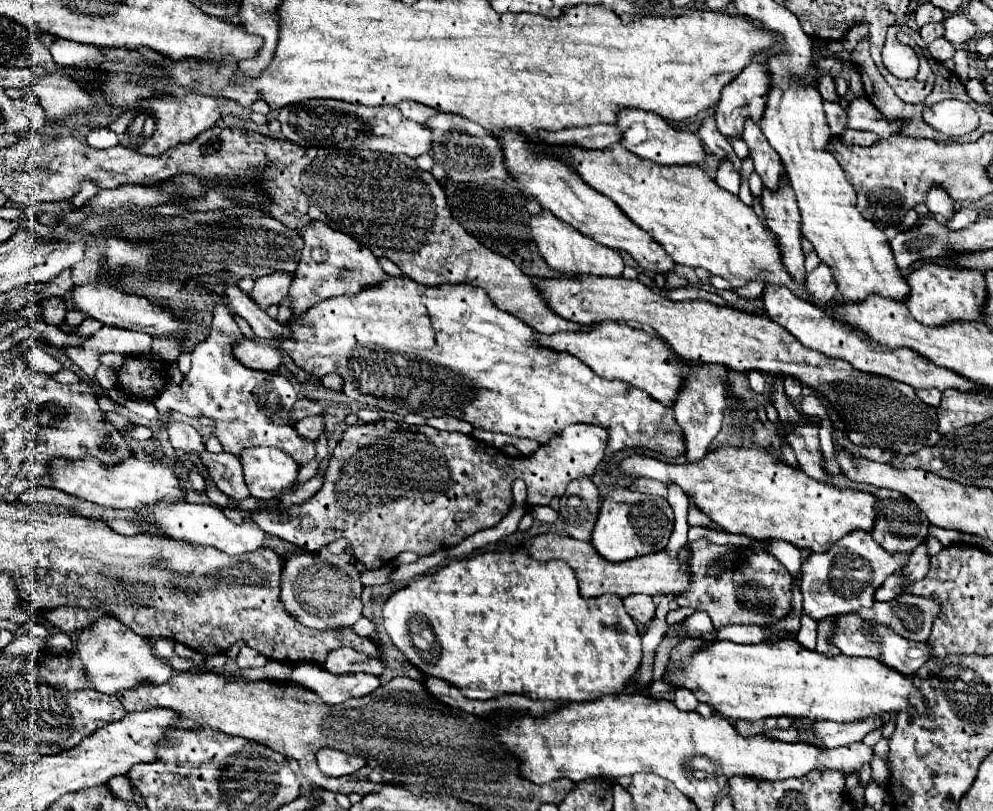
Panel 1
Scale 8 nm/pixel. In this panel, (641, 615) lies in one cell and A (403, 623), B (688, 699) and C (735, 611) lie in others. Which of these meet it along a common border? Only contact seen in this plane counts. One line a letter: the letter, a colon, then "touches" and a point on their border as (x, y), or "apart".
A: touches (627, 611)
B: apart
C: apart

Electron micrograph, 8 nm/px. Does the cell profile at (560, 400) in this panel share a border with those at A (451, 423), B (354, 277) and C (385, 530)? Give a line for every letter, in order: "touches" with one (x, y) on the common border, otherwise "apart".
A: touches (455, 417)
B: touches (340, 295)
C: touches (574, 423)

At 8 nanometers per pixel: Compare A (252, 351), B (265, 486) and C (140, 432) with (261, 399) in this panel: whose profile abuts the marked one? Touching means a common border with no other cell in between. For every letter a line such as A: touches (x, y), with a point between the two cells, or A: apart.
A: touches (243, 364)
B: touches (273, 447)
C: apart

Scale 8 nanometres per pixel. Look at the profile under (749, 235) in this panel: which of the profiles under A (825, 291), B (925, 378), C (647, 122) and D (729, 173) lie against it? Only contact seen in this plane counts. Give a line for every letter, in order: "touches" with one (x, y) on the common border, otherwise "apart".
A: touches (807, 290)
B: touches (789, 291)
C: touches (651, 160)
D: touches (723, 188)

